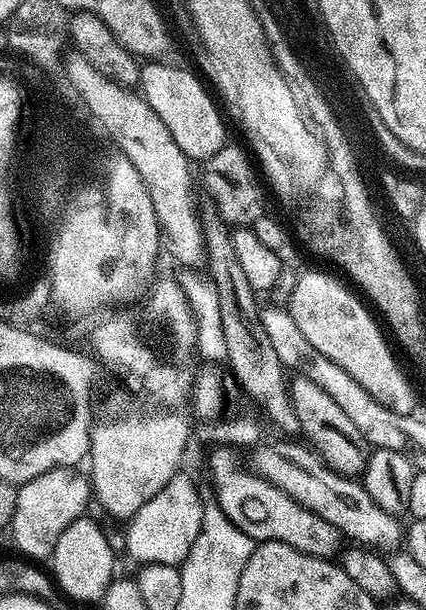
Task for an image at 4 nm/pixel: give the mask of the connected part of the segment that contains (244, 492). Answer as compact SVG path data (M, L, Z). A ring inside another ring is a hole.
M216 448L212 452L208 458L208 466L212 469L210 481L216 490L217 503L229 520L256 544L281 542L290 544L290 548L298 548L298 552L306 552L306 556L329 560L335 559L341 553L342 536L338 528L334 528L334 524L326 524L322 516L314 516L314 512L302 508L302 504L286 496L286 492L274 488L274 484L259 478L255 472L242 470L231 449Z

